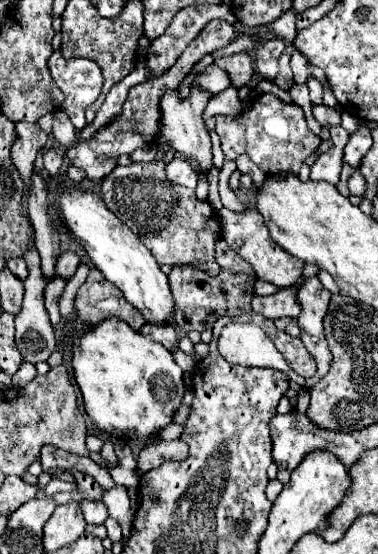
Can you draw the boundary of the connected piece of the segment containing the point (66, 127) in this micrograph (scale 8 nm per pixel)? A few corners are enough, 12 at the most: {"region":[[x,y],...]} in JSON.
{"region":[[63,110],[55,112],[53,136],[61,146],[75,140],[75,128]]}

